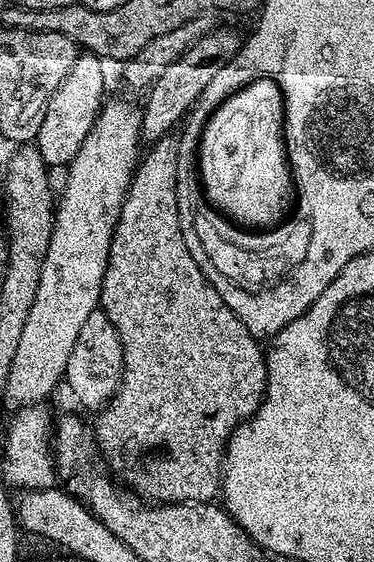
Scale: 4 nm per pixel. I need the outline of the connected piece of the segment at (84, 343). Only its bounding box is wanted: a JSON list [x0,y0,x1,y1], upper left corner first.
[65,310,122,409]

